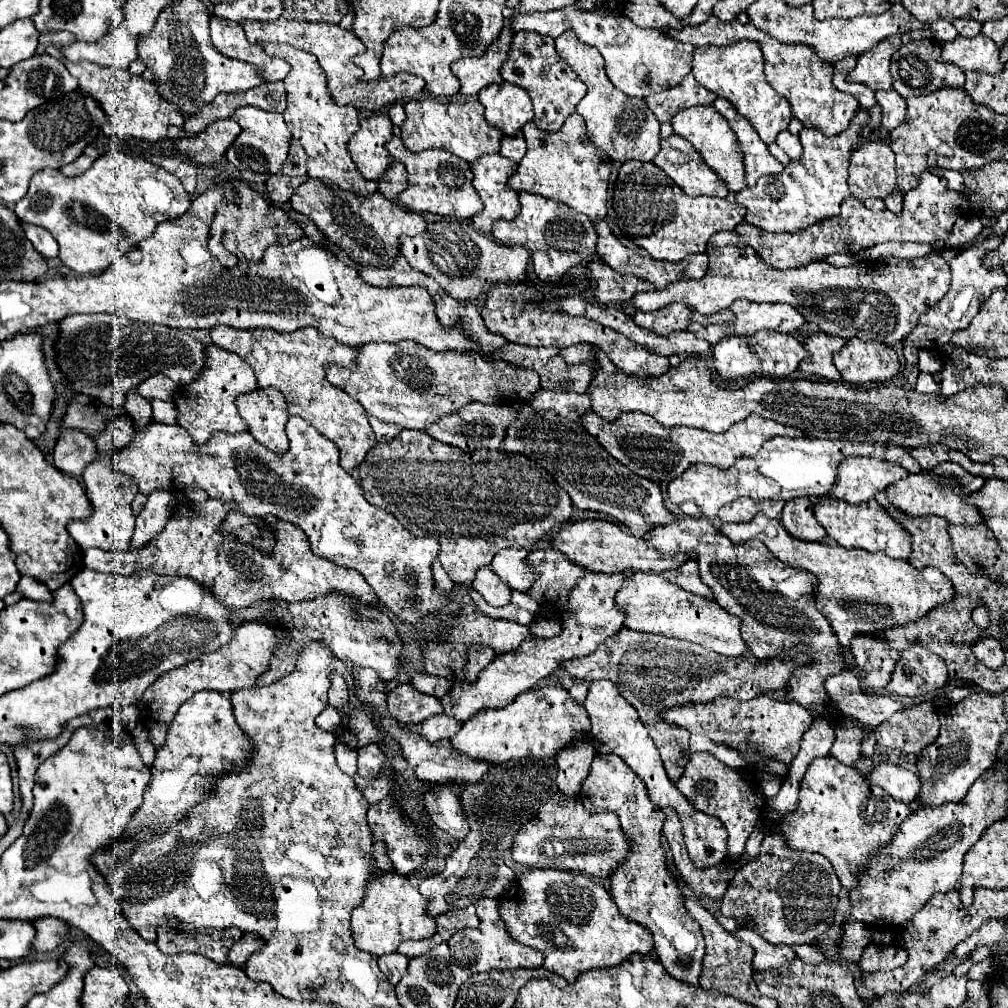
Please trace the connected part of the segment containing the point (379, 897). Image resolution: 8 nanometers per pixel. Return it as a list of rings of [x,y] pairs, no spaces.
[[[382,872],[372,874],[366,884],[366,894],[360,906],[352,912],[352,938],[358,950],[366,950],[368,954],[382,956],[390,954],[404,940],[422,940],[424,936],[432,936],[436,930],[434,918],[426,916],[426,898],[420,896],[418,888],[408,880],[408,876],[400,872]]]

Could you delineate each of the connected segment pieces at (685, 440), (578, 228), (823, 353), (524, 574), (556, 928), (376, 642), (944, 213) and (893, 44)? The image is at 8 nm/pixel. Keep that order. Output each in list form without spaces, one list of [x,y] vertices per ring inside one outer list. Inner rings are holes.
[[[588,412],[582,416],[582,426],[606,448],[610,456],[614,456],[618,462],[628,466],[638,476],[644,476],[654,482],[670,482],[672,478],[680,476],[688,464],[706,462],[718,468],[730,468],[734,458],[752,456],[752,452],[758,452],[760,446],[774,438],[774,436],[788,436],[788,438],[804,438],[808,436],[804,430],[794,426],[784,426],[774,420],[766,420],[762,416],[748,416],[742,422],[736,422],[732,428],[728,428],[722,434],[712,434],[698,428],[688,426],[674,426],[666,428],[658,420],[654,420],[648,414],[634,412],[634,414],[620,414],[616,422],[606,422],[594,412]]]
[[[520,192],[520,212],[514,220],[498,220],[492,228],[492,236],[502,244],[520,244],[530,252],[534,272],[544,284],[558,284],[572,268],[588,264],[596,254],[596,230],[594,224],[580,212],[566,208],[554,200],[538,194]]]
[[[816,334],[808,338],[804,348],[810,352],[810,358],[800,364],[800,372],[814,380],[826,380],[826,382],[838,382],[840,372],[832,364],[832,354],[842,350],[844,340],[838,336],[828,334]]]
[[[506,548],[504,552],[498,552],[492,560],[494,572],[514,590],[526,592],[532,586],[532,570],[524,568],[524,554],[528,550],[524,548]]]
[[[530,868],[528,872],[518,876],[518,886],[510,888],[510,892],[500,896],[498,900],[500,918],[506,924],[508,936],[524,946],[540,950],[544,954],[544,968],[560,974],[568,982],[574,982],[576,976],[580,976],[586,970],[612,968],[624,962],[634,952],[648,954],[652,950],[652,934],[644,926],[626,920],[618,912],[610,892],[602,884],[592,882],[582,874],[572,874],[554,868]]]
[[[322,596],[316,600],[304,600],[290,606],[292,622],[294,626],[308,636],[310,640],[322,640],[326,642],[338,660],[350,662],[356,666],[370,666],[374,668],[380,678],[394,680],[396,678],[396,664],[402,654],[402,642],[398,638],[396,626],[392,620],[374,608],[368,608],[360,604],[354,598],[348,596]]]
[[[926,170],[920,176],[918,186],[904,194],[904,208],[898,214],[890,212],[888,208],[874,212],[874,210],[868,210],[860,200],[848,198],[842,204],[840,216],[816,222],[794,234],[788,234],[788,232],[772,234],[772,232],[760,230],[748,222],[738,224],[736,232],[744,238],[744,242],[748,246],[760,250],[760,254],[764,256],[768,266],[786,270],[786,268],[800,268],[808,262],[822,260],[828,254],[840,254],[840,252],[858,254],[860,250],[864,250],[868,246],[874,246],[878,242],[888,242],[888,240],[920,242],[920,244],[944,242],[950,236],[956,218],[966,210],[970,210],[970,198],[964,192],[950,190],[942,176],[936,176]]]
[[[930,28],[914,30],[902,36],[890,36],[884,38],[876,48],[864,52],[864,56],[858,56],[856,68],[848,74],[848,80],[866,84],[868,88],[876,90],[892,90],[892,78],[890,78],[890,58],[892,50],[896,50],[902,44],[908,44],[912,40],[924,40],[934,38],[934,32]]]

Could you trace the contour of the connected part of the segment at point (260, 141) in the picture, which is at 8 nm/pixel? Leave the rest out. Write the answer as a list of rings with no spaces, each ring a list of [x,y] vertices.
[[[242,106],[236,108],[232,114],[232,120],[236,120],[242,128],[238,138],[232,142],[232,146],[226,152],[226,158],[230,164],[234,164],[242,176],[244,182],[248,184],[264,184],[270,176],[278,174],[282,168],[286,154],[288,154],[288,144],[290,144],[290,130],[284,124],[282,114],[278,112],[266,112],[254,106]]]

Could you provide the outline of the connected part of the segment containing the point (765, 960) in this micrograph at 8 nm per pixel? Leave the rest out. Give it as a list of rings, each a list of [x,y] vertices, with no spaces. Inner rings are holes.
[[[738,928],[734,932],[734,936],[740,942],[752,946],[752,950],[754,950],[752,968],[756,972],[764,972],[768,968],[778,968],[778,966],[784,966],[790,960],[796,960],[798,958],[792,946],[770,946],[770,944],[766,944],[766,940],[762,936],[758,936],[750,928]]]

